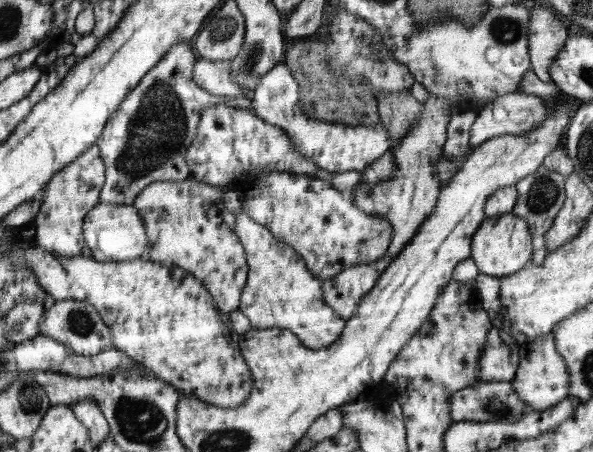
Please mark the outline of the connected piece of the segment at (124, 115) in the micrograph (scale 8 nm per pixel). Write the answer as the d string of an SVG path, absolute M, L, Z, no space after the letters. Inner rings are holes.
M189 42L174 44L110 116L97 142L106 167L106 180L98 202L133 205L139 192L151 183L193 178L186 163L186 152L197 135L199 115L204 108L225 103L252 112L251 96L225 97L201 90L194 81L195 66L195 54Z

